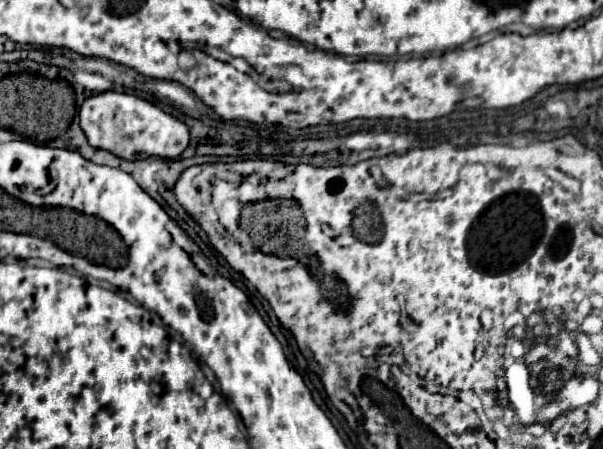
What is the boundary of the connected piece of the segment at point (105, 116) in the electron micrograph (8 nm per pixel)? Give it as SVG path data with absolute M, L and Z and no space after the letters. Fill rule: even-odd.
M116 91L92 95L82 103L78 117L80 127L92 147L106 149L122 159L134 159L138 153L176 159L188 147L188 127L182 121L134 95Z

